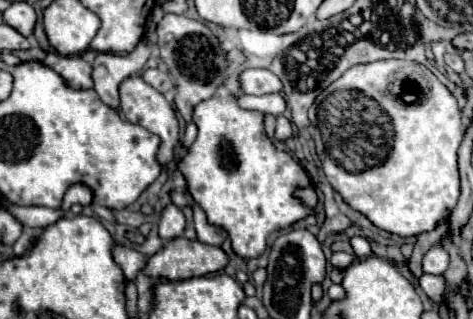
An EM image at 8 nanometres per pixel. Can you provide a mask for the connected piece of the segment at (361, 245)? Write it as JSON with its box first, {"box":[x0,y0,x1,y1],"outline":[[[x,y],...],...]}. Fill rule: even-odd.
{"box":[351,237,371,259],"outline":[[[351,237],[351,247],[353,247],[355,255],[361,259],[371,255],[371,247],[369,247],[369,241],[365,237]]]}

